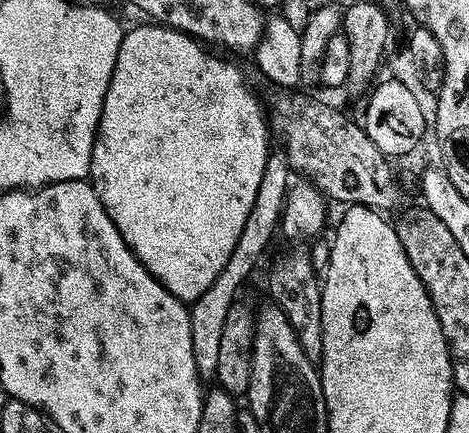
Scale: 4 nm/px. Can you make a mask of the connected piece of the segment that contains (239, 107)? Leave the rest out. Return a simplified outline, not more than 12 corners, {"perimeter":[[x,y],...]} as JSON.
{"perimeter":[[129,30],[90,182],[185,305],[270,154],[232,63]]}

